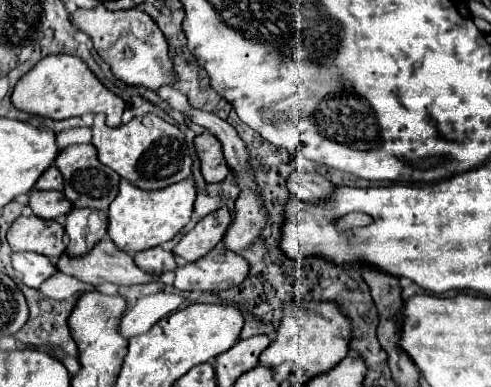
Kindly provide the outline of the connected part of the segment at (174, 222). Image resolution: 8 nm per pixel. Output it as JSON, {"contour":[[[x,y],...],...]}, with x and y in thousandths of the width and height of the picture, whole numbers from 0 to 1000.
{"contour":[[[246,463],[242,504],[222,535],[222,612],[251,649],[291,649],[348,623],[393,561],[393,525],[401,509],[397,463],[377,463],[320,494],[279,488],[259,463]]]}

